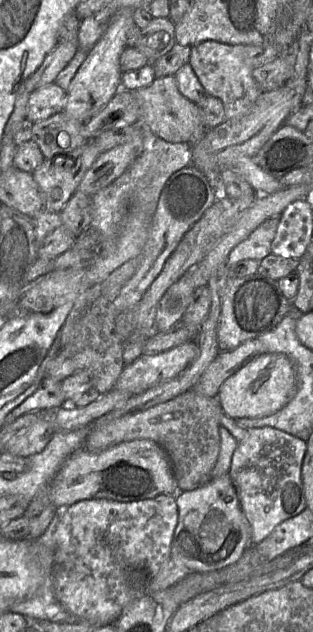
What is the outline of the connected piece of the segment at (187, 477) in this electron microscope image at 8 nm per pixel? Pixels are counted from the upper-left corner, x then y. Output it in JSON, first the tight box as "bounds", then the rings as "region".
{"bounds":[84,389,223,491],"region":[[[190,389],[164,403],[98,425],[88,435],[84,447],[96,452],[122,442],[152,440],[167,452],[178,489],[193,491],[211,480],[219,457],[219,427],[223,413],[218,397],[206,397]]]}

